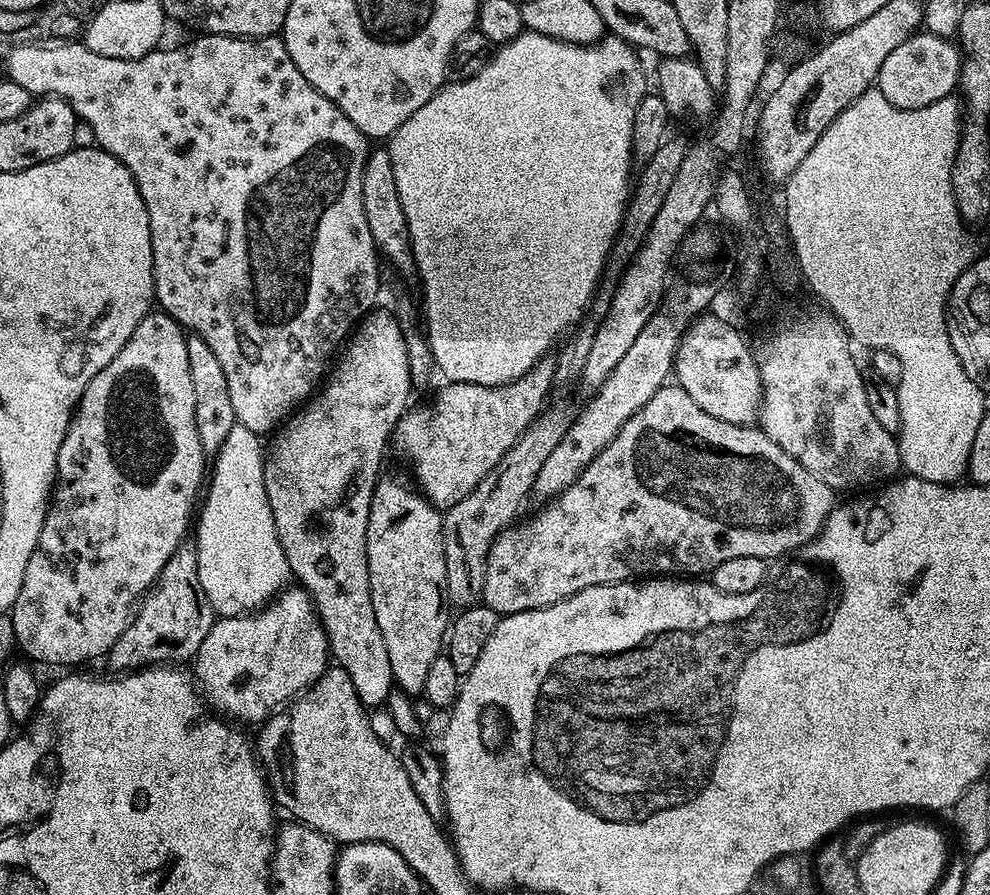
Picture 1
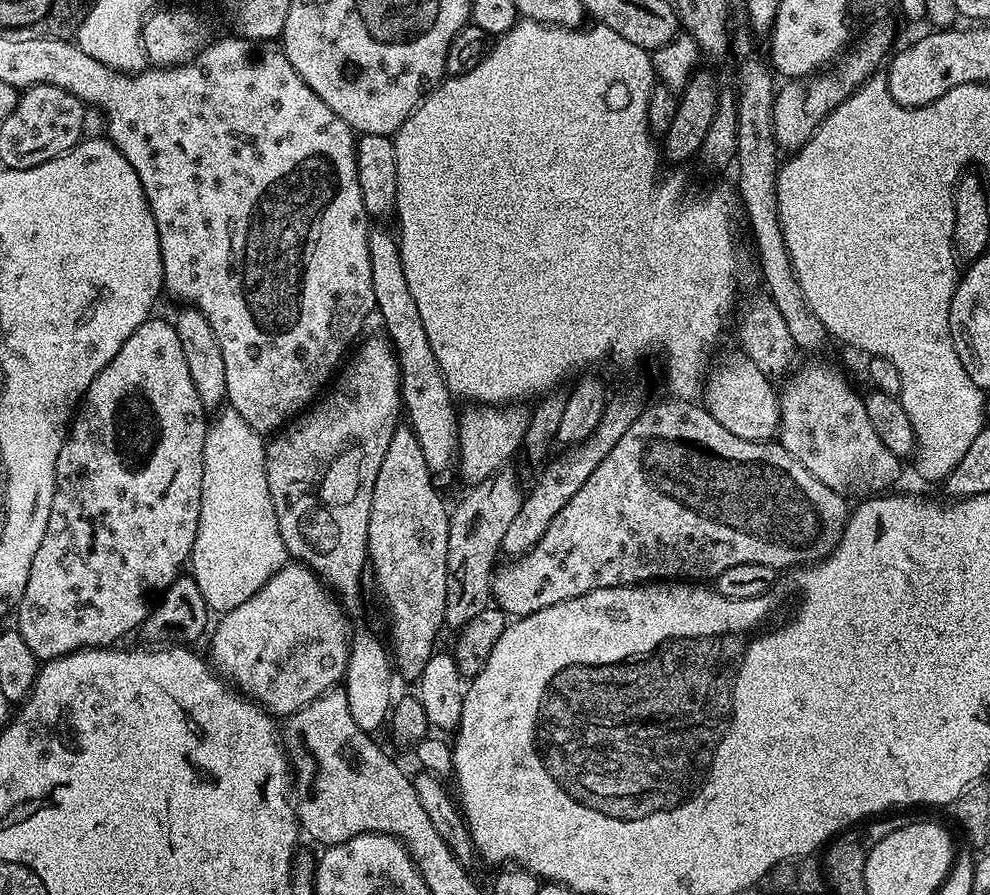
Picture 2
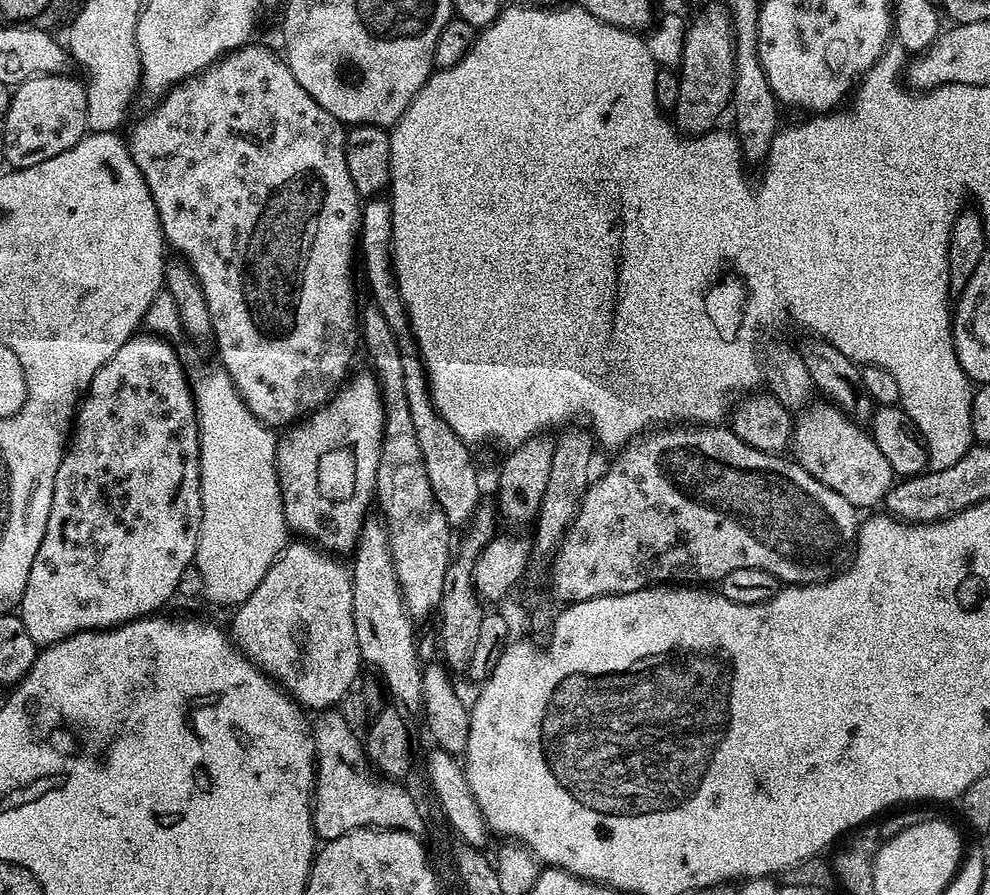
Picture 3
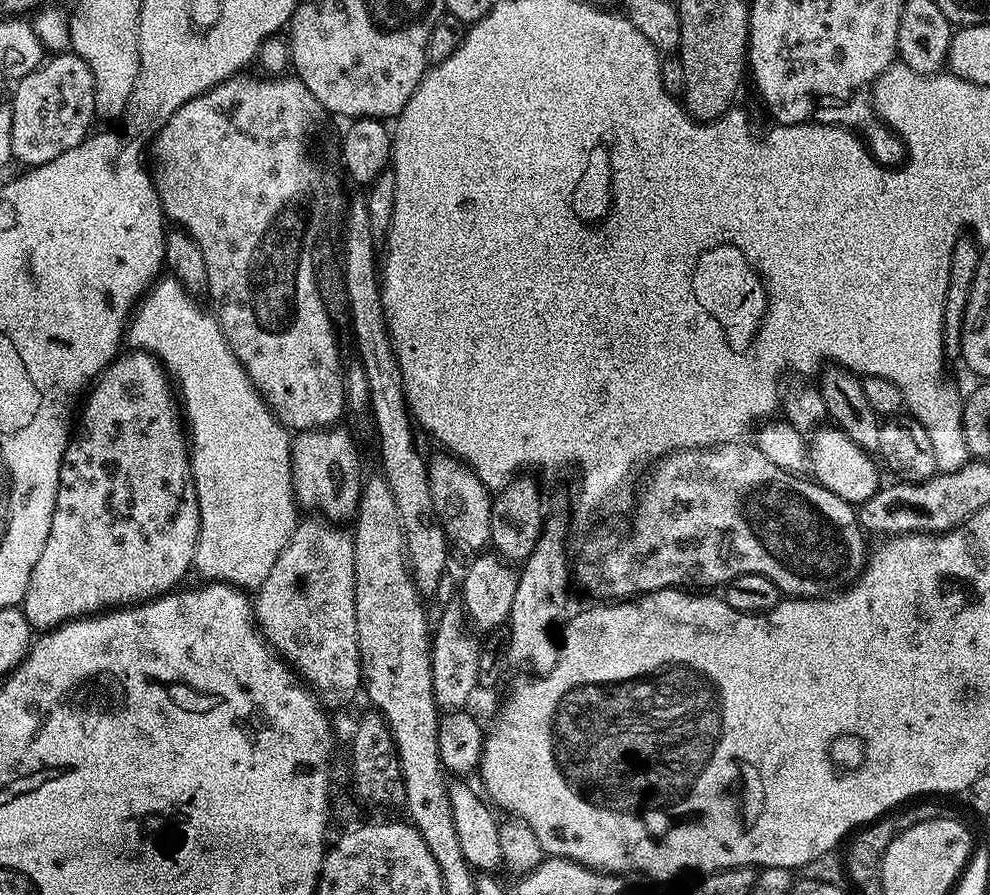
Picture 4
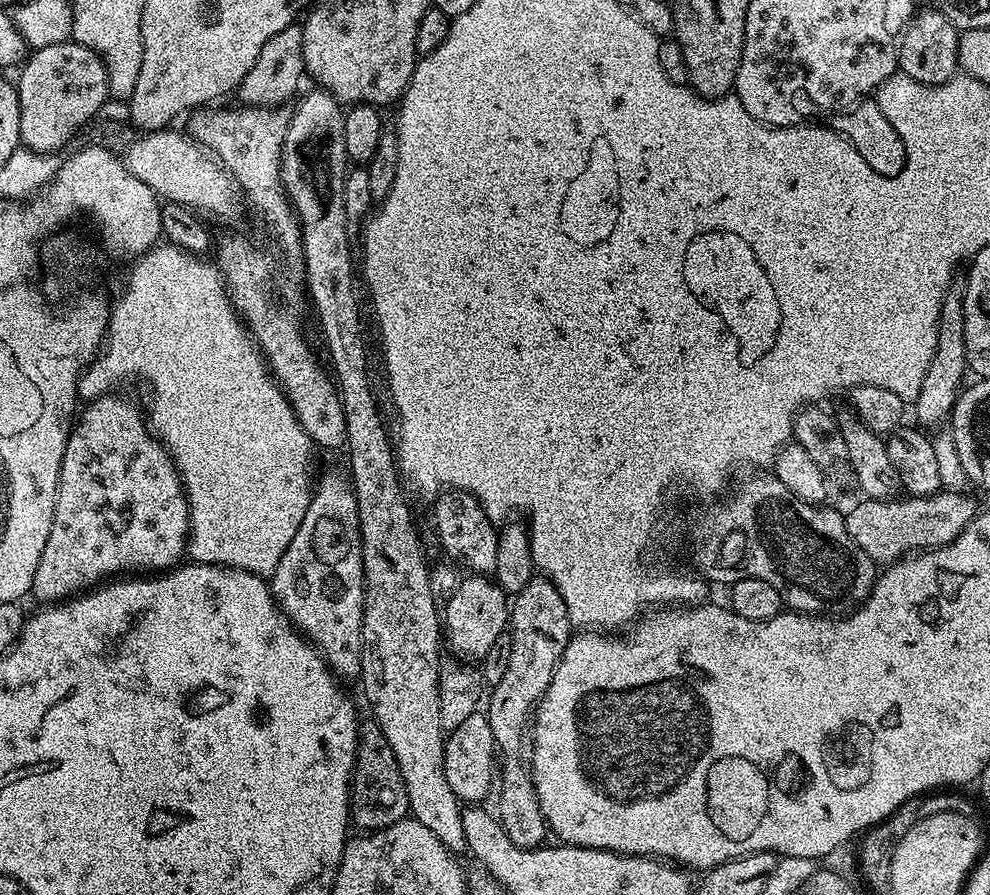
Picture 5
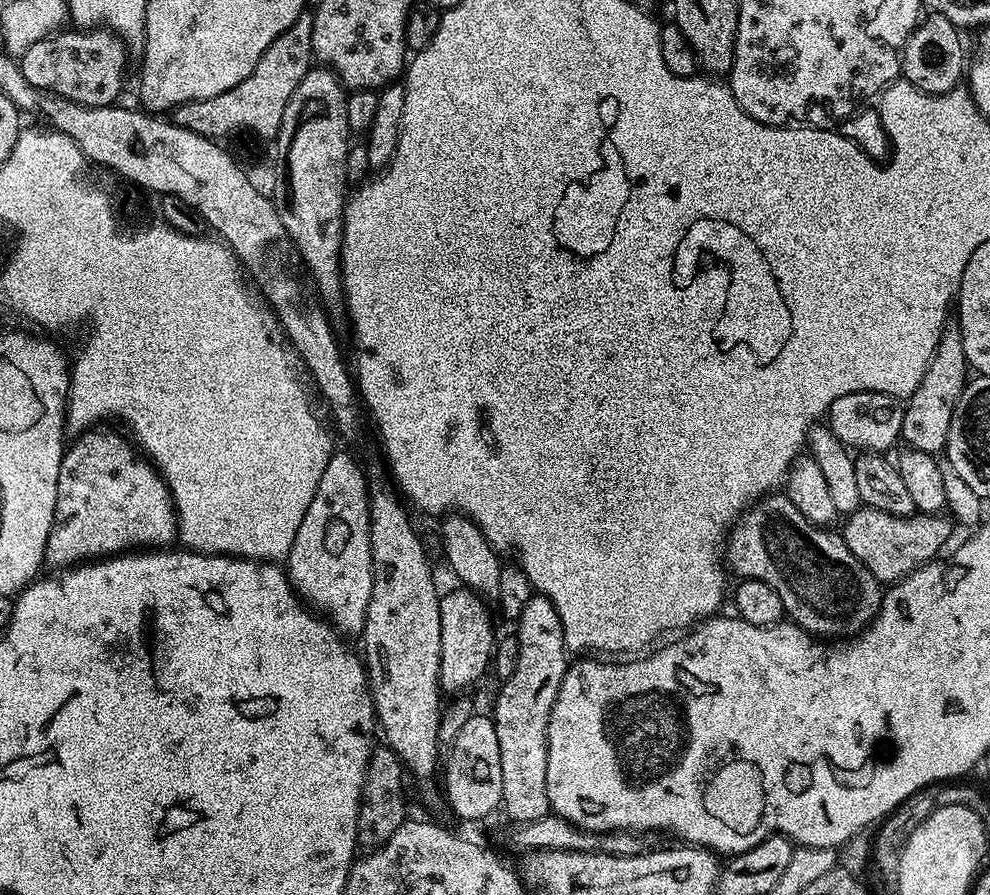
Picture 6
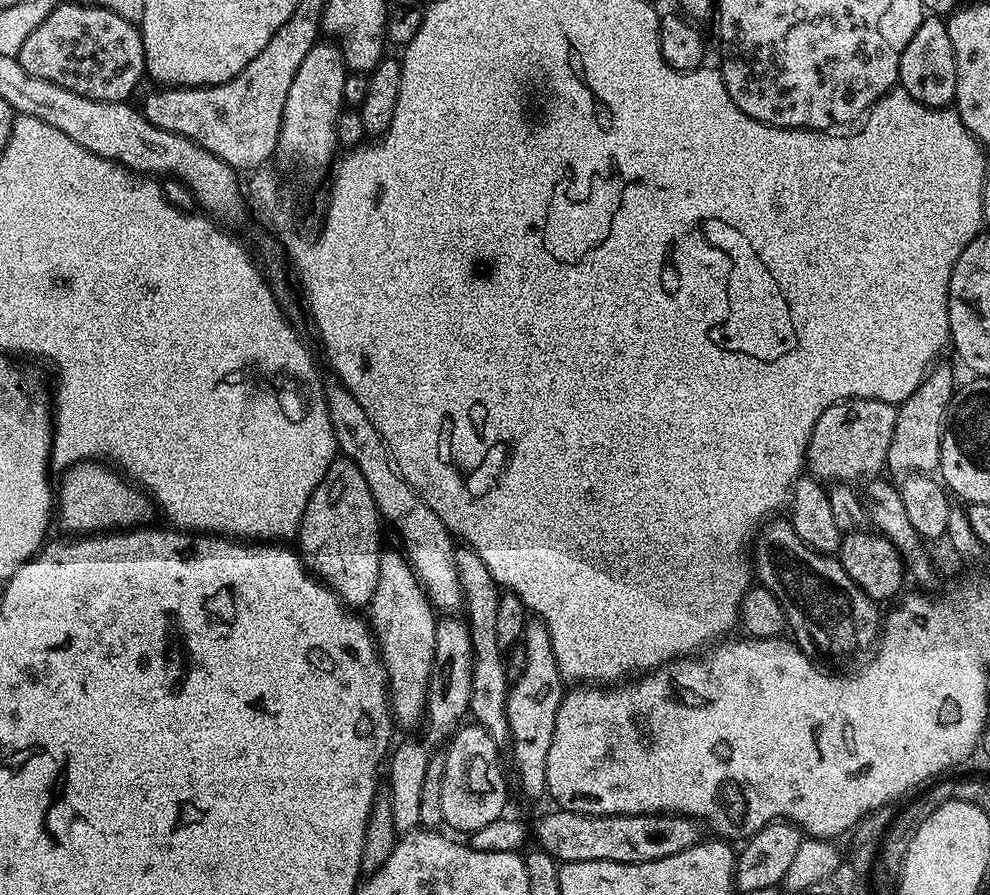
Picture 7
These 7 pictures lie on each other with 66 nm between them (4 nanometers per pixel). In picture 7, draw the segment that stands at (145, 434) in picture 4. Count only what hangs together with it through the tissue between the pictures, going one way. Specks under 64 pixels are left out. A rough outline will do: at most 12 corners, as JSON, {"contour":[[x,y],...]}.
{"contour":[[83,460],[58,484],[77,537],[138,528],[154,504],[115,467]]}

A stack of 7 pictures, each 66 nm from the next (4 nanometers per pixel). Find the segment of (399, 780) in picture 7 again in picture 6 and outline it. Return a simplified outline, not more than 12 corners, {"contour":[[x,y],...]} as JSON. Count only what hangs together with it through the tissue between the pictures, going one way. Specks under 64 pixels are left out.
{"contour":[[463,586],[440,597],[440,690],[476,684],[496,632]]}

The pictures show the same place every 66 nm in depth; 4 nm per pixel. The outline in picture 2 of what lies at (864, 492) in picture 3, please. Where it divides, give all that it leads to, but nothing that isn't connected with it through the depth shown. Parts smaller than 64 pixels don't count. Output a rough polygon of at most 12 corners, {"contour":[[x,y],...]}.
{"contour":[[828,364],[779,389],[778,442],[845,498],[900,476]]}

